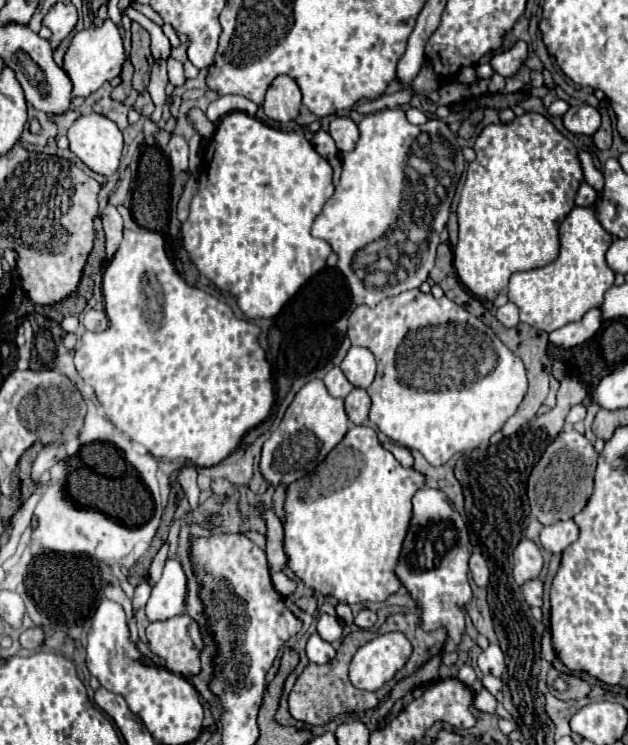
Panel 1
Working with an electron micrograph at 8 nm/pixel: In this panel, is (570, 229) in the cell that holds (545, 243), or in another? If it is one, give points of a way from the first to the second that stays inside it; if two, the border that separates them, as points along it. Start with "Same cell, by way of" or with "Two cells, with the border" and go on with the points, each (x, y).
Two cells, with the border (507, 291), (510, 278), (516, 272), (544, 267), (558, 257), (560, 251), (560, 222), (563, 222), (565, 217), (576, 206)

